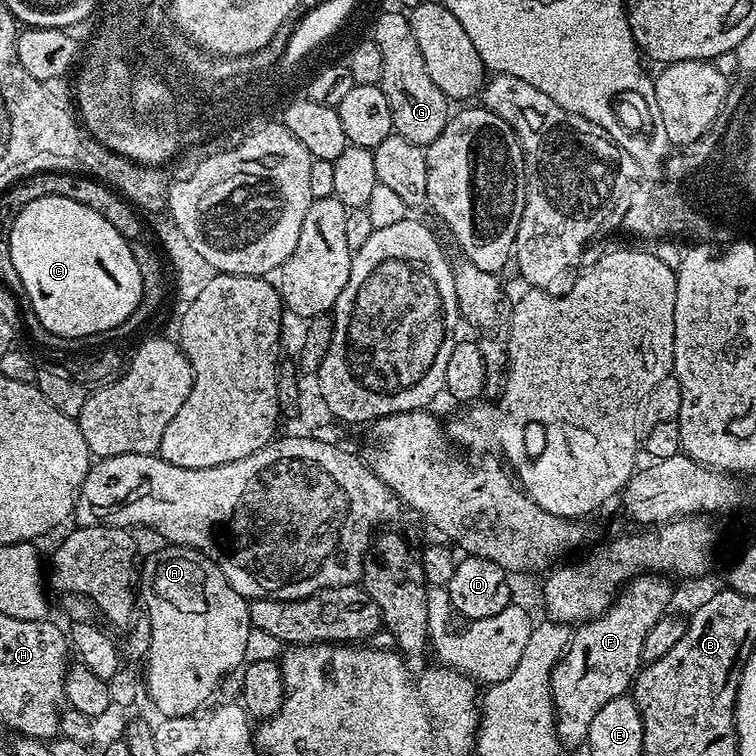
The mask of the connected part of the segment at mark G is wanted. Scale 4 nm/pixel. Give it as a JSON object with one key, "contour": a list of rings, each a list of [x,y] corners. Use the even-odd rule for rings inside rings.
{"contour":[[[395,11],[382,13],[373,22],[370,32],[370,39],[382,54],[382,78],[379,86],[386,94],[386,102],[390,102],[393,133],[415,144],[427,146],[434,142],[434,138],[438,138],[438,134],[442,134],[450,115],[450,101],[430,79],[426,62],[422,62],[422,53],[418,50],[418,41],[414,39],[414,30],[410,30],[407,15],[403,11]]]}

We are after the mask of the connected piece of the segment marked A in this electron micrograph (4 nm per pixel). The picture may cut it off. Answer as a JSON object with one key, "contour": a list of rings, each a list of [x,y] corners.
{"contour":[[[166,546],[158,550],[158,554],[143,557],[138,572],[138,596],[148,606],[146,617],[150,622],[150,648],[146,657],[147,699],[152,700],[154,708],[164,715],[199,713],[199,708],[215,694],[220,679],[245,663],[244,647],[249,647],[253,628],[248,613],[249,601],[230,586],[211,558],[187,546]]]}

